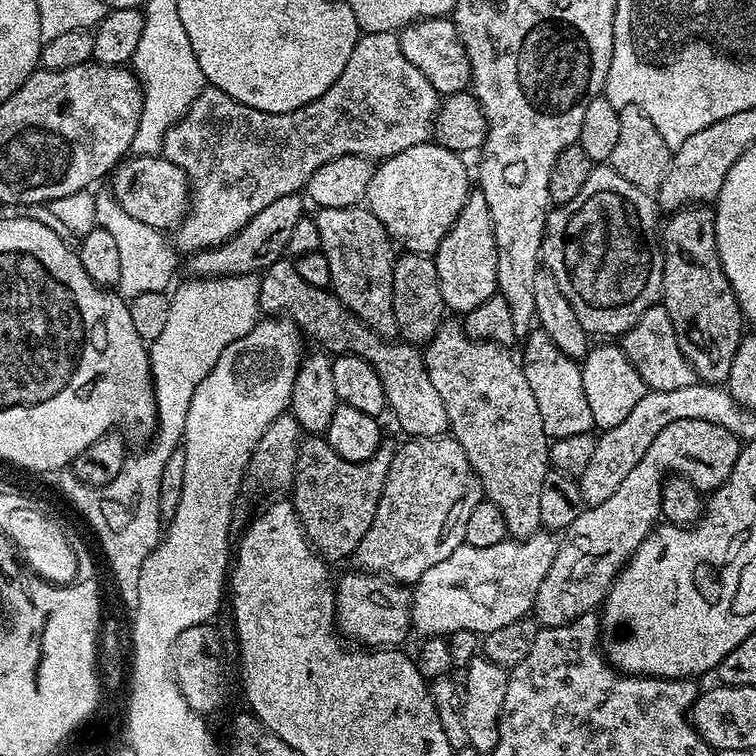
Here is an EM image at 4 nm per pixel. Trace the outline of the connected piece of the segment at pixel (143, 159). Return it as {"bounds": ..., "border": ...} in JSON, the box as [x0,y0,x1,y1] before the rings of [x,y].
{"bounds":[110,154,190,230],"border":[[[163,154],[154,156],[129,155],[111,173],[110,191],[116,200],[130,214],[130,218],[138,218],[138,222],[146,222],[146,226],[161,230],[172,230],[184,218],[188,207],[190,193],[188,179],[183,170],[174,166]]]}

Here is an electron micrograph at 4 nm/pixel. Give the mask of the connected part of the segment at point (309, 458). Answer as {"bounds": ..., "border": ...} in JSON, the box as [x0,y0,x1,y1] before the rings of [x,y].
{"bounds":[290,434,396,562],"border":[[[312,434],[301,439],[298,458],[296,459],[296,473],[292,479],[290,499],[296,507],[296,513],[304,527],[304,534],[309,544],[329,562],[344,560],[355,553],[358,542],[366,538],[366,530],[370,530],[370,522],[374,522],[374,513],[378,510],[378,498],[382,498],[382,486],[386,486],[386,474],[390,462],[394,462],[396,448],[381,443],[376,451],[366,462],[346,462],[336,451],[328,445],[327,439]]]}

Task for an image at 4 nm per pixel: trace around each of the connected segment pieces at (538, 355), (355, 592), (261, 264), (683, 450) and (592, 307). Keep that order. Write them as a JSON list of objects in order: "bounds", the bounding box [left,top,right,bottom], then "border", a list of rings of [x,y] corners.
[{"bounds":[522,330,594,439],"border":[[[539,330],[528,333],[522,355],[522,367],[526,374],[526,382],[530,382],[530,391],[538,402],[538,411],[542,414],[542,426],[552,439],[570,438],[570,434],[586,434],[594,428],[594,414],[590,414],[590,406],[586,403],[586,390],[582,390],[582,374],[580,364],[572,360],[558,346],[550,334]]]},{"bounds":[336,570,412,649],"border":[[[351,570],[344,577],[339,577],[336,589],[336,627],[349,641],[359,642],[369,649],[378,648],[395,649],[404,639],[412,627],[412,593],[405,585],[393,582],[389,577],[379,575],[375,572],[363,570]]]},{"bounds":[187,194,306,277],"border":[[[286,194],[286,198],[274,198],[266,210],[254,214],[250,222],[224,244],[216,248],[207,248],[201,252],[193,252],[187,257],[188,268],[193,277],[209,276],[246,276],[263,273],[274,262],[278,262],[287,253],[290,234],[295,224],[306,215],[306,200],[300,194]]]},{"bounds":[531,418,742,628],"border":[[[682,418],[682,422],[670,422],[670,426],[664,427],[658,438],[650,442],[650,450],[646,450],[646,454],[638,458],[638,466],[634,466],[634,470],[626,474],[626,478],[618,485],[618,490],[614,490],[614,494],[610,494],[606,502],[585,507],[578,518],[574,518],[574,522],[570,522],[570,526],[564,529],[562,539],[556,546],[554,562],[550,562],[550,570],[546,570],[546,578],[542,578],[542,586],[538,586],[538,594],[532,603],[531,615],[537,625],[546,628],[566,626],[566,622],[574,622],[574,618],[599,609],[616,581],[616,575],[661,519],[660,497],[656,493],[659,493],[664,484],[665,476],[681,476],[699,488],[701,493],[711,494],[718,486],[722,486],[722,482],[726,482],[726,478],[730,478],[730,470],[734,470],[734,462],[738,462],[741,447],[742,442],[737,436],[730,434],[730,430],[722,426],[714,426],[714,422]]]},{"bounds":[542,166,664,338],"border":[[[596,166],[593,167],[592,173],[590,174],[590,178],[586,178],[586,186],[582,186],[582,190],[578,190],[578,195],[574,198],[570,198],[570,202],[566,202],[565,204],[561,204],[559,206],[553,207],[548,214],[548,221],[546,222],[546,226],[544,227],[544,247],[542,249],[542,264],[547,271],[552,272],[554,274],[554,278],[558,282],[558,286],[562,289],[562,294],[566,294],[566,302],[570,302],[570,306],[574,306],[574,314],[578,314],[578,322],[582,322],[582,326],[585,330],[590,333],[593,337],[596,338],[620,338],[623,337],[624,333],[628,332],[630,329],[635,326],[635,324],[640,321],[642,318],[642,314],[646,314],[646,310],[650,310],[655,306],[656,303],[661,299],[663,290],[664,290],[664,250],[662,247],[662,236],[658,231],[658,224],[656,228],[656,212],[658,213],[658,205],[649,193],[646,193],[641,190],[638,186],[634,186],[630,182],[626,182],[626,178],[622,178],[622,174],[618,174],[613,170],[611,166]]]}]

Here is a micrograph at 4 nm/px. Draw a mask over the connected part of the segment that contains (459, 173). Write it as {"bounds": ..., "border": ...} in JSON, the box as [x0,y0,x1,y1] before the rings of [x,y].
{"bounds":[366,142,470,256],"border":[[[429,142],[410,146],[410,150],[402,150],[402,154],[394,154],[375,165],[366,207],[401,249],[432,256],[440,240],[454,226],[458,214],[462,214],[470,185],[468,168],[460,160],[463,159],[457,153]]]}

